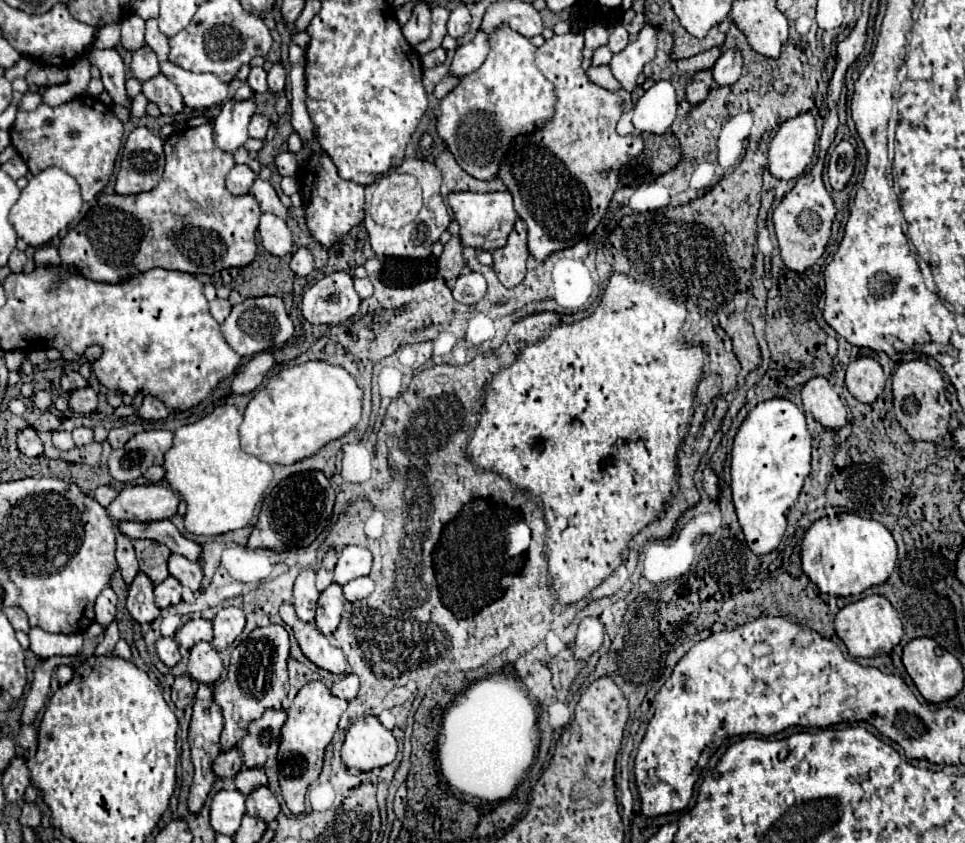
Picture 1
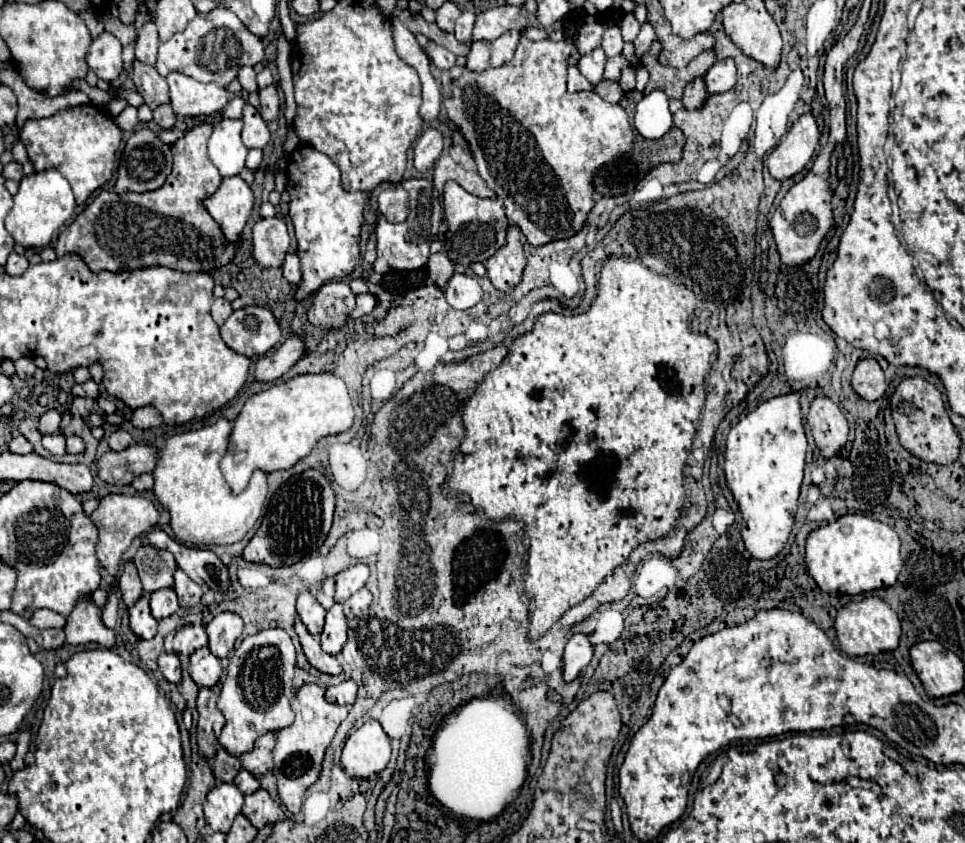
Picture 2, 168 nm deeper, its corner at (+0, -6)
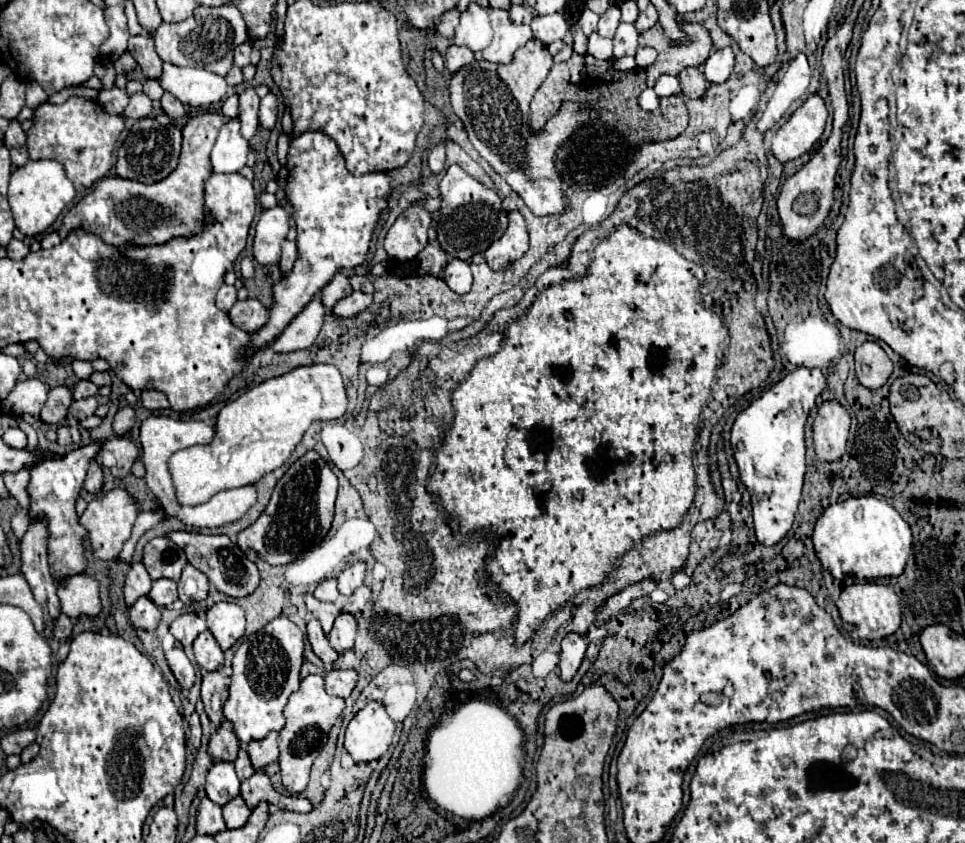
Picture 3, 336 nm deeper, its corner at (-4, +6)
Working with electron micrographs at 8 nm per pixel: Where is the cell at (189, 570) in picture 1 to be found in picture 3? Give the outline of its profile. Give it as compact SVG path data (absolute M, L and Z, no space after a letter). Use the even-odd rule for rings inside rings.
M186 564L186 568L182 570L182 576L178 580L178 594L180 594L182 602L204 600L208 594L208 578L194 566Z

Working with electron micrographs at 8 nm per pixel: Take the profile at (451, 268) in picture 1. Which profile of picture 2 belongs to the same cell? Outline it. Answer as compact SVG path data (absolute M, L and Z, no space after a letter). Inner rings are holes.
M442 252L438 254L430 254L428 262L426 262L426 268L428 268L428 276L434 280L434 284L444 290L444 286L448 284L448 280L452 278L454 274L454 264L450 262L450 258Z

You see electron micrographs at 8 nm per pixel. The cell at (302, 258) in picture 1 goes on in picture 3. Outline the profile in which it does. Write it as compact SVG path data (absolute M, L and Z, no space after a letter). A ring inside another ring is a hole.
M284 240L284 244L282 244L282 260L280 260L280 270L282 270L284 274L288 274L288 272L292 270L292 266L294 266L296 258L298 258L298 248L296 248L296 242Z

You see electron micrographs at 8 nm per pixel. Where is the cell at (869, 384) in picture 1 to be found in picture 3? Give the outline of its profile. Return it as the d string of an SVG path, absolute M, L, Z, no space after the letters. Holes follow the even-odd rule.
M864 342L856 348L856 376L862 386L876 390L886 384L892 374L892 362L876 342Z

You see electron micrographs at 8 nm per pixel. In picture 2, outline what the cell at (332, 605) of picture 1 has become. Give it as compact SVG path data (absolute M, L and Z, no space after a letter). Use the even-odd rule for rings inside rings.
M334 604L326 614L326 626L322 632L322 650L336 656L346 644L346 616L342 612L342 604Z

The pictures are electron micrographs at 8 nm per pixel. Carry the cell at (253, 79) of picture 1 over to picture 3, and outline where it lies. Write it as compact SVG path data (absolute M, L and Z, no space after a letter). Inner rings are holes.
M246 42L246 44L240 44L236 50L234 50L234 64L238 68L244 68L244 66L250 66L250 50L252 46Z

